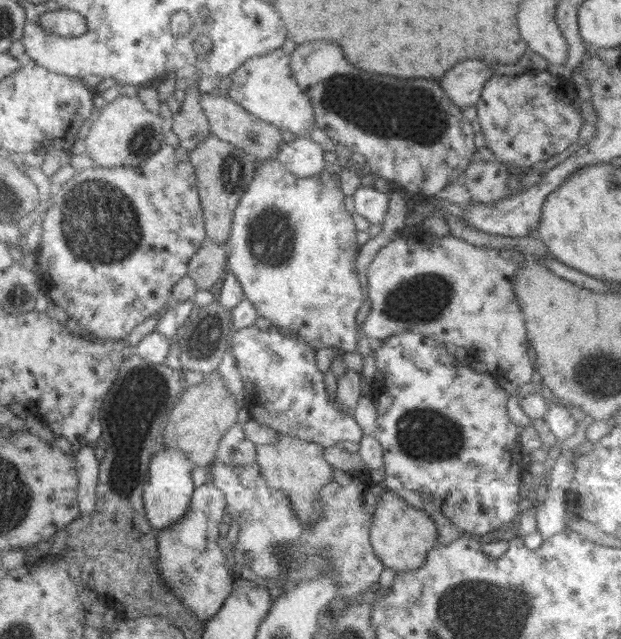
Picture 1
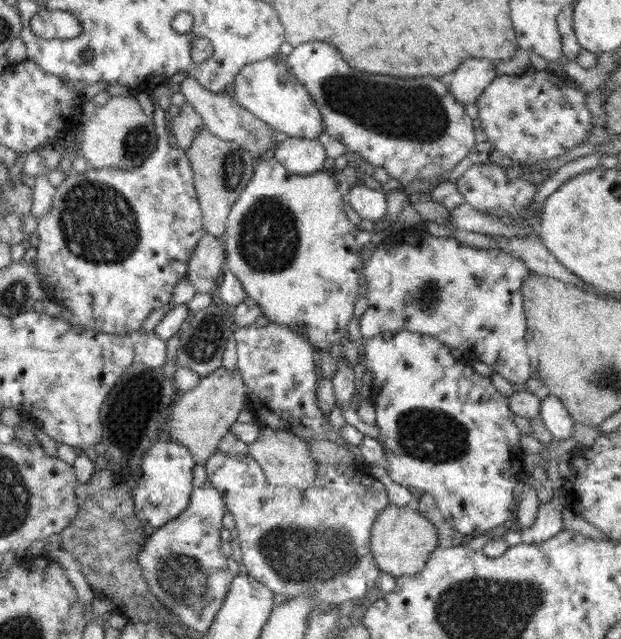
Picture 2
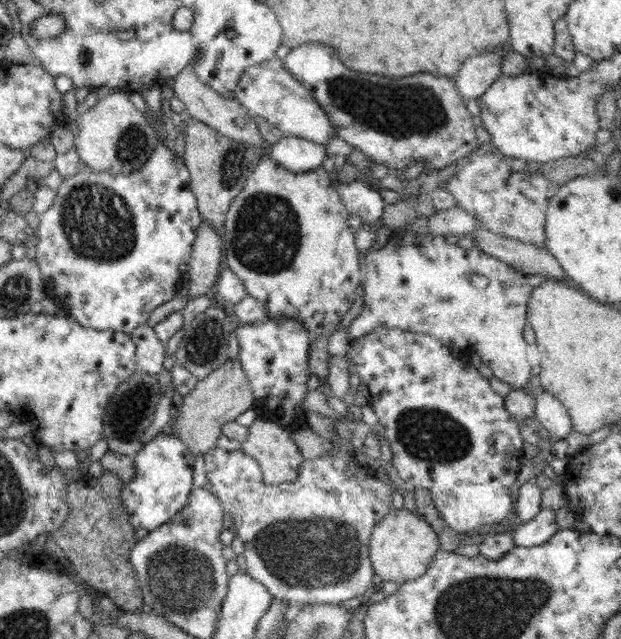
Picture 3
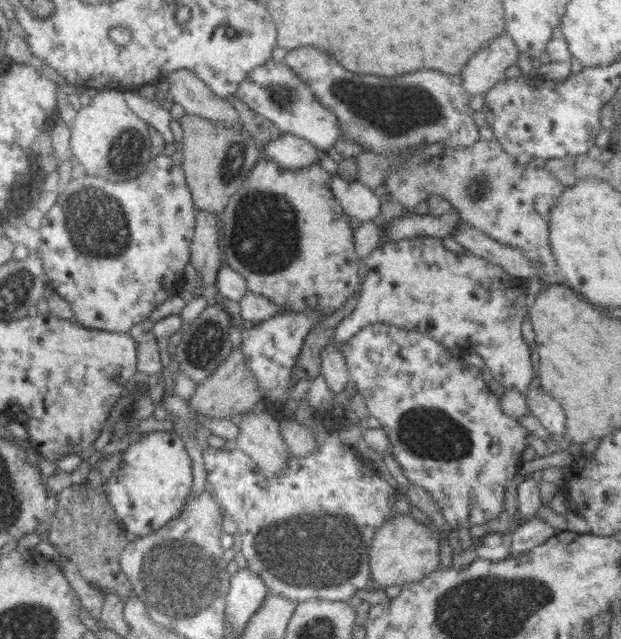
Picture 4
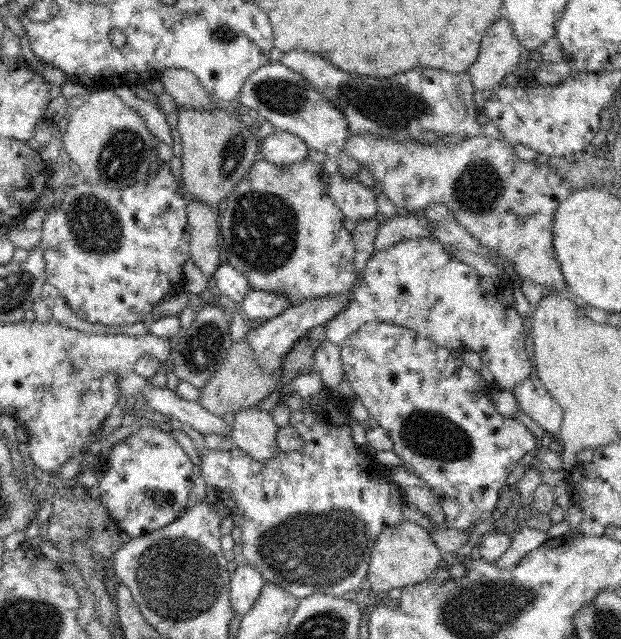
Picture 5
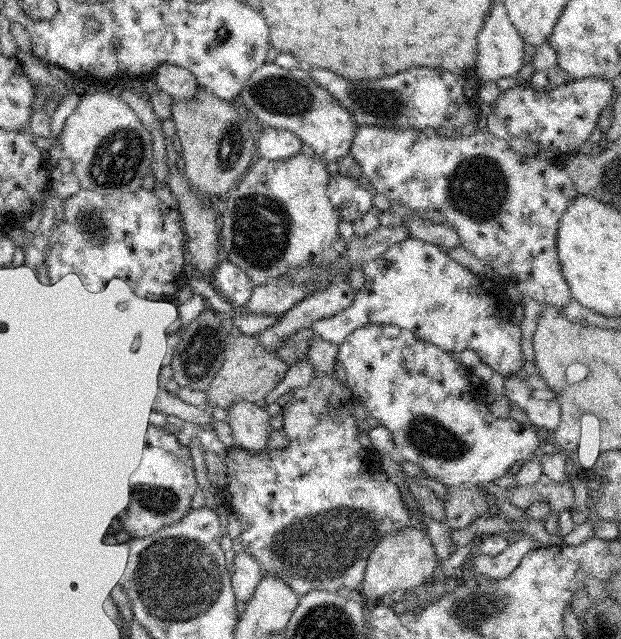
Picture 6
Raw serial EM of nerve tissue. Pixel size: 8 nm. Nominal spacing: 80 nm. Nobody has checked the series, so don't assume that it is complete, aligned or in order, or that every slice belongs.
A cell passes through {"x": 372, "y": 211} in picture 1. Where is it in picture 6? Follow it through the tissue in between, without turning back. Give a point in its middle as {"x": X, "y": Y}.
{"x": 351, "y": 200}

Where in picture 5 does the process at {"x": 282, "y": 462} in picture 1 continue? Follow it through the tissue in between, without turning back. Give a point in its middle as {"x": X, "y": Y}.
{"x": 254, "y": 431}

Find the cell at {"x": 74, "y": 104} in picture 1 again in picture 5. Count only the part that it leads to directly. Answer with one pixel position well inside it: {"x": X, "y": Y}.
{"x": 7, "y": 97}

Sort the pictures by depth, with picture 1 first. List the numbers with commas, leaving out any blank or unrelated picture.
1, 2, 3, 4, 5, 6

